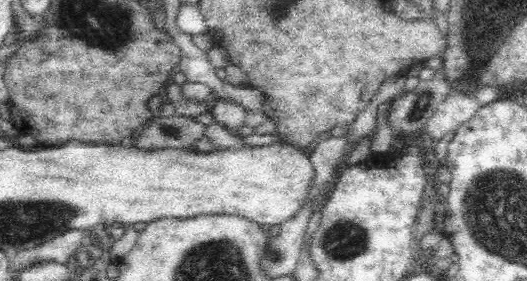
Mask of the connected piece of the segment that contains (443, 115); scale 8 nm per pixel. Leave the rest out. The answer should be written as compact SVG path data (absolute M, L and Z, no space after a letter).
M454 89L446 101L436 106L424 128L433 136L435 143L470 121L480 108L472 93Z

